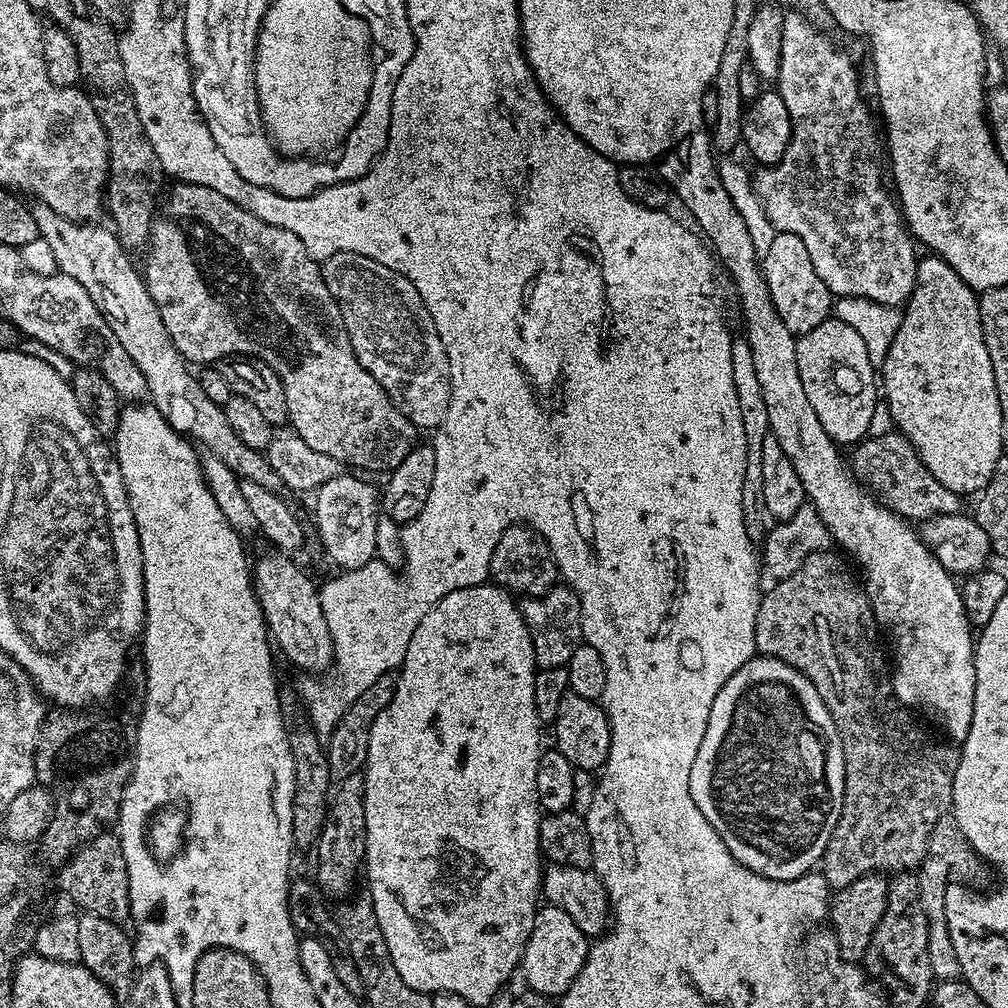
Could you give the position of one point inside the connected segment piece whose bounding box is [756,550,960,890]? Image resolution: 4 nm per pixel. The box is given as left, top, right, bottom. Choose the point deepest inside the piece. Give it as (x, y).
(898, 779)

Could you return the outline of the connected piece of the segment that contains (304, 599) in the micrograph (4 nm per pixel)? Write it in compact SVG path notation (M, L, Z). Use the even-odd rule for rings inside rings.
M279 550L264 556L254 564L254 587L256 601L268 626L268 635L275 647L284 651L284 656L292 664L297 664L304 672L324 672L333 667L332 639L330 626L326 626L326 614L322 614L322 602L317 581L312 581L291 555Z

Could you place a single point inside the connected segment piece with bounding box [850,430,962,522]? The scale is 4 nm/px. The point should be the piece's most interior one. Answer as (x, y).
(888, 466)

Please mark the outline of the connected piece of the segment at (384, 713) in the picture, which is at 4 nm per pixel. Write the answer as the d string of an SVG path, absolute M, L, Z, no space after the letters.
M485 582L478 586L466 586L462 590L454 590L454 594L446 594L446 598L442 598L442 602L438 602L438 606L434 606L434 610L430 610L430 614L426 614L426 618L422 618L422 622L418 622L418 630L414 630L414 638L410 638L410 646L406 646L404 663L398 669L394 698L390 698L390 702L380 711L378 718L374 718L374 726L370 726L368 753L362 769L364 774L364 805L366 806L366 854L364 855L362 868L366 873L366 880L368 876L366 892L367 895L372 897L374 914L378 918L378 926L382 926L382 934L386 938L386 947L390 949L390 958L394 958L394 966L398 969L398 975L402 977L402 982L406 982L406 986L410 986L419 992L429 994L449 992L466 998L466 1002L470 1002L474 1006L480 1006L480 1004L488 1006L491 1005L492 999L499 992L505 991L506 985L504 983L511 978L512 971L515 973L520 967L520 959L526 950L526 942L530 938L530 930L534 926L534 918L538 911L538 905L542 900L542 853L540 851L542 809L538 802L538 790L536 789L538 786L538 762L542 751L542 745L540 745L542 725L538 718L538 710L534 706L534 682L536 681L537 671L534 642L530 638L530 630L520 613L517 597L495 582Z

